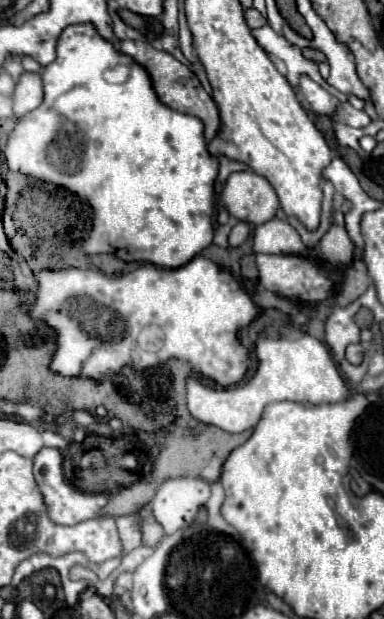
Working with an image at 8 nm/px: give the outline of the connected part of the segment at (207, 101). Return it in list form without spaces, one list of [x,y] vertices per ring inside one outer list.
[[[125,39],[125,41],[121,41],[119,51],[123,55],[133,57],[133,61],[137,65],[141,65],[149,73],[149,79],[151,79],[153,89],[155,89],[155,93],[157,93],[161,103],[165,103],[169,109],[175,109],[179,113],[187,113],[187,115],[199,117],[203,121],[203,125],[205,125],[205,139],[207,141],[211,141],[217,135],[217,131],[219,131],[219,109],[217,109],[215,101],[205,93],[205,89],[201,87],[199,79],[183,63],[179,63],[173,55],[169,55],[165,51],[157,51],[155,47],[151,47],[143,39],[135,39],[135,41],[133,39]]]

